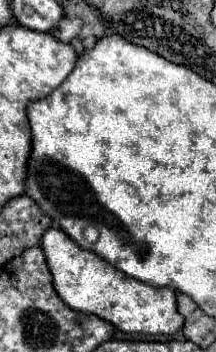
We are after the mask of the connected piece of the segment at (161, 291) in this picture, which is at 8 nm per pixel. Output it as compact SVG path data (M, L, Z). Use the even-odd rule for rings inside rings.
M51 226L43 234L41 248L45 252L49 270L53 274L53 284L61 300L73 310L95 314L123 332L143 332L143 334L175 334L183 326L183 318L177 312L175 292L171 288L153 288L149 284L137 282L135 278L117 278L117 268L99 258L95 252L77 246L61 228Z

